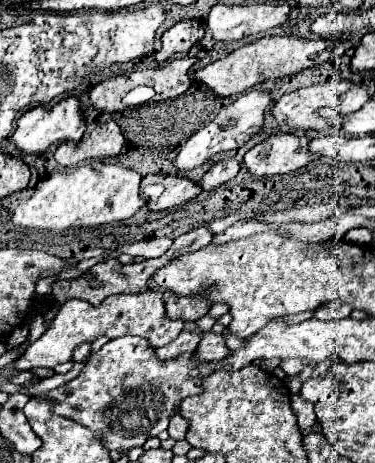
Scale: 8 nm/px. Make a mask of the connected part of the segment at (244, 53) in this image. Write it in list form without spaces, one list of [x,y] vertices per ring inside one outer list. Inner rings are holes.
[[[267,36],[261,38],[253,44],[247,44],[239,50],[233,50],[229,56],[211,62],[195,72],[195,80],[209,86],[217,96],[237,96],[243,94],[245,90],[271,80],[271,78],[281,78],[281,76],[293,76],[305,68],[311,68],[315,64],[323,64],[327,60],[327,54],[331,54],[333,44],[329,42],[329,52],[327,52],[327,42],[325,40],[303,40],[295,36]]]

